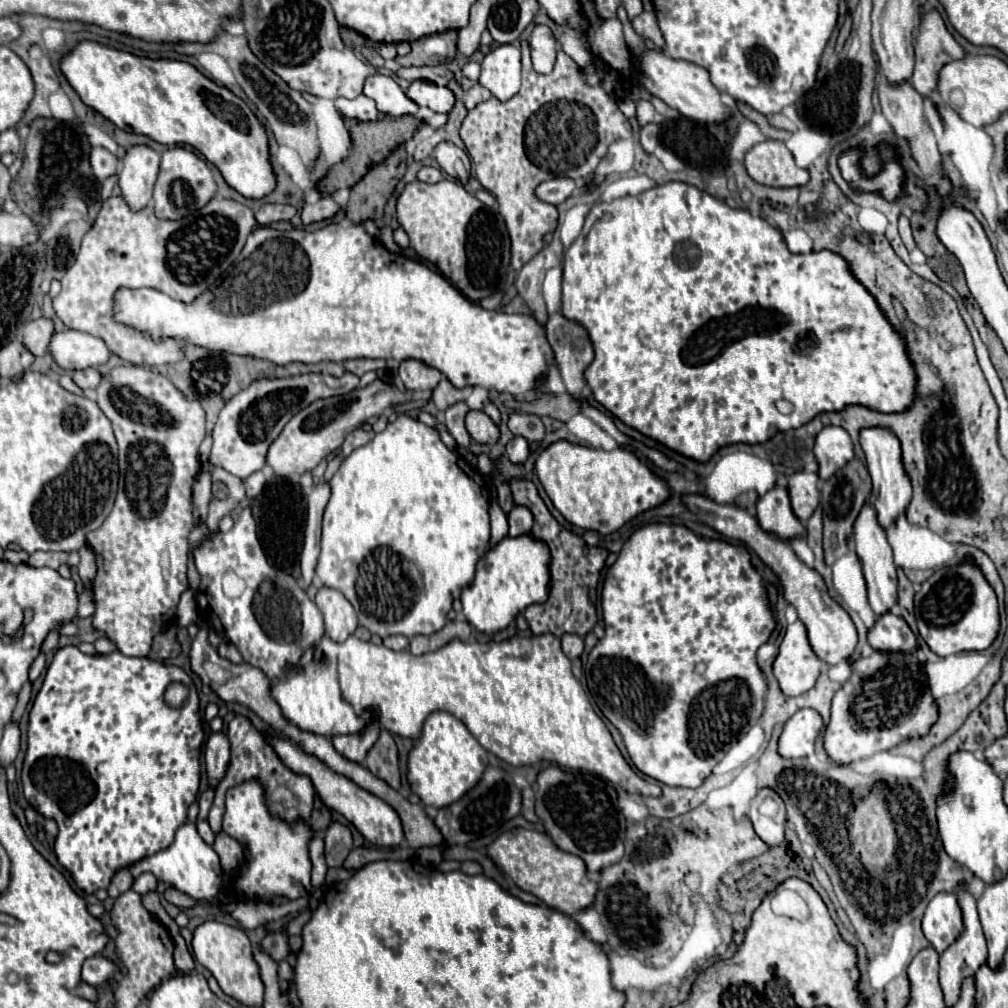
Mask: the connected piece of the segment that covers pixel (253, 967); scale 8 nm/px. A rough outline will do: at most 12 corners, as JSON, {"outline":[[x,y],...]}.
{"outline":[[193,929],[193,957],[219,987],[261,1005],[263,983],[243,929]]}

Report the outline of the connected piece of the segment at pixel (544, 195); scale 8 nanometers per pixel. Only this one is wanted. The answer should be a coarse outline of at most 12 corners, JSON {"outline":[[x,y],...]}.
{"outline":[[573,179],[537,185],[537,199],[559,205],[575,193]]}

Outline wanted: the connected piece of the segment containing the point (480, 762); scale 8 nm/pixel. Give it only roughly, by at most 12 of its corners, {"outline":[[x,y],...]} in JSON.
{"outline":[[435,711],[409,753],[425,805],[461,799],[487,751],[455,715]]}

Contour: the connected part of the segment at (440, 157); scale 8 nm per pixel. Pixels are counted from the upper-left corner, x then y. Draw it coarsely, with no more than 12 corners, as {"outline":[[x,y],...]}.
{"outline":[[453,143],[433,151],[441,169],[463,185],[471,177],[467,153]]}

